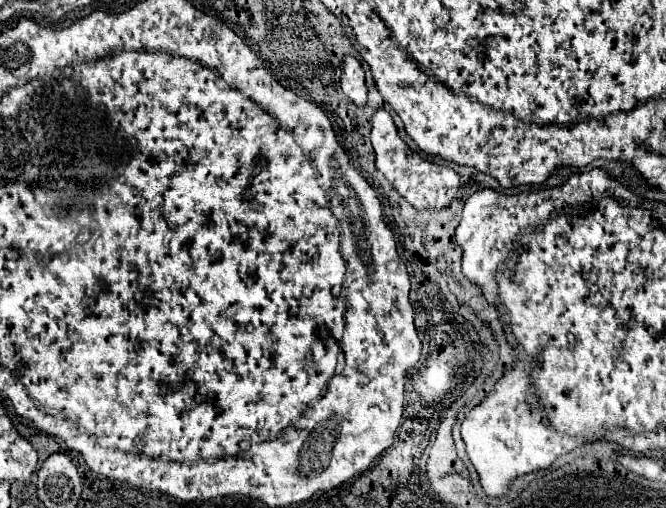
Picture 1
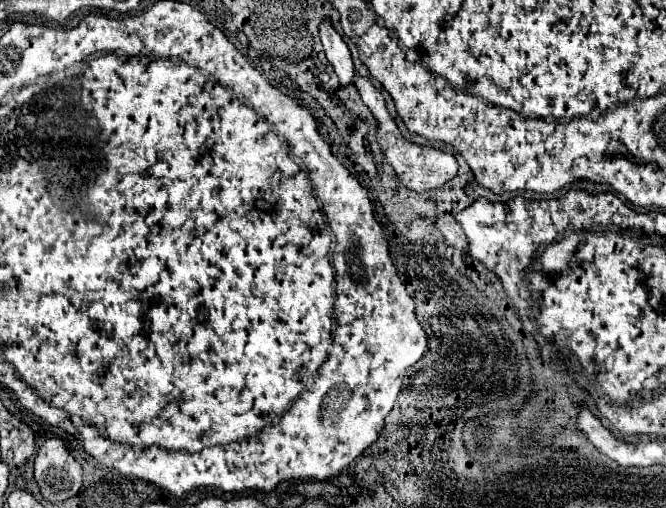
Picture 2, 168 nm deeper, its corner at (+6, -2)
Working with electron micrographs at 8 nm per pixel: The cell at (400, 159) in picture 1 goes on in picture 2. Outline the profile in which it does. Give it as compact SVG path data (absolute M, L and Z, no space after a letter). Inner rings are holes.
M356 72L356 74L354 74L354 86L358 88L364 104L374 112L374 116L376 116L378 122L380 122L378 144L380 144L384 156L388 158L388 162L392 164L392 168L396 170L396 174L398 174L398 178L400 178L402 184L406 184L406 186L408 186L410 190L414 190L414 192L426 192L426 190L444 186L452 176L456 176L458 164L456 164L454 154L444 152L444 150L436 150L436 148L420 148L418 144L408 142L408 140L400 134L394 118L392 118L392 116L388 114L388 110L386 110L386 102L384 102L384 98L382 98L382 94L372 86L372 82L370 82L368 78L364 78L364 76L360 76L360 74Z

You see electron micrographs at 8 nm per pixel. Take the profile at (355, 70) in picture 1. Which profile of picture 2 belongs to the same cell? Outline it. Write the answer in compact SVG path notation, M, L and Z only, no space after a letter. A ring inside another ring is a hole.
M322 22L320 24L320 38L322 38L322 46L326 52L328 62L334 66L340 84L352 84L352 76L354 76L354 64L352 64L352 56L350 50L346 46L346 42L342 40L342 36L334 30L332 22Z

